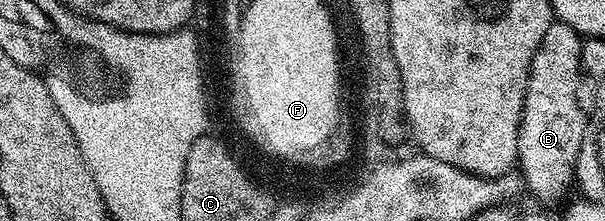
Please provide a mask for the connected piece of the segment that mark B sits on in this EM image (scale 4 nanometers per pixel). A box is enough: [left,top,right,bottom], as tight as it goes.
[517,22,587,205]

